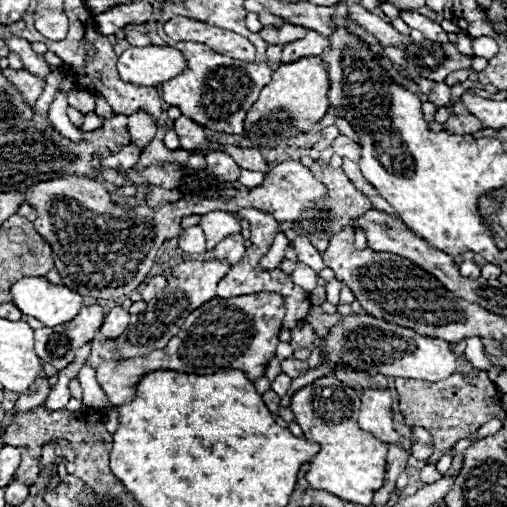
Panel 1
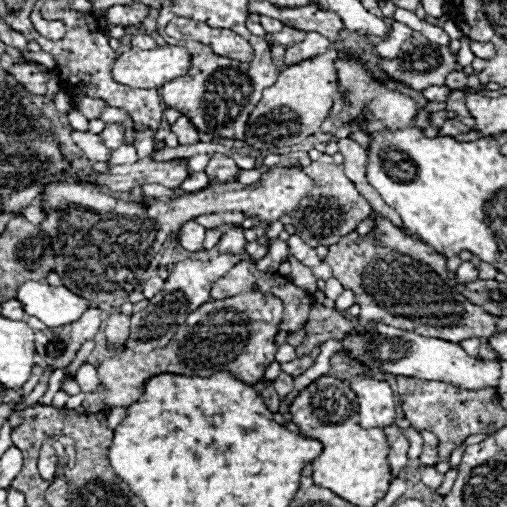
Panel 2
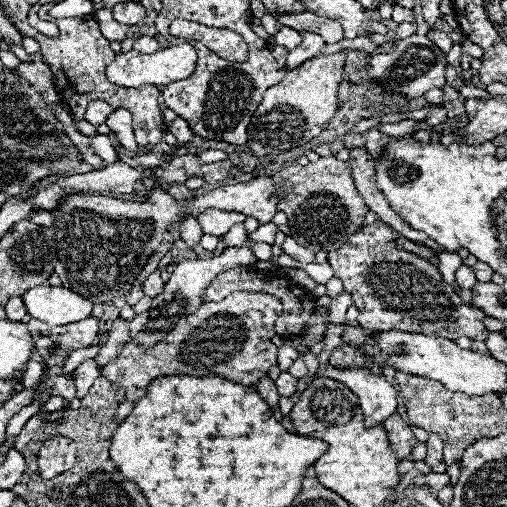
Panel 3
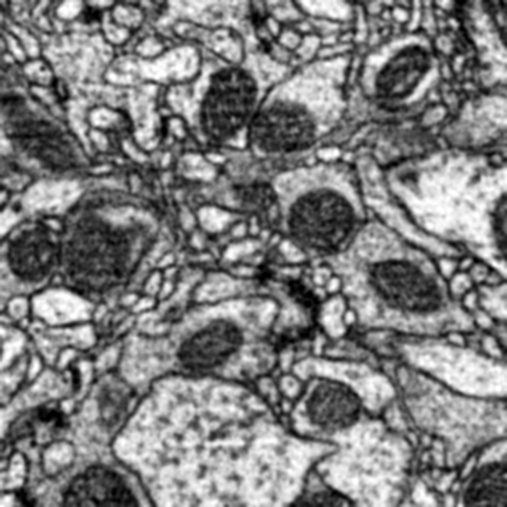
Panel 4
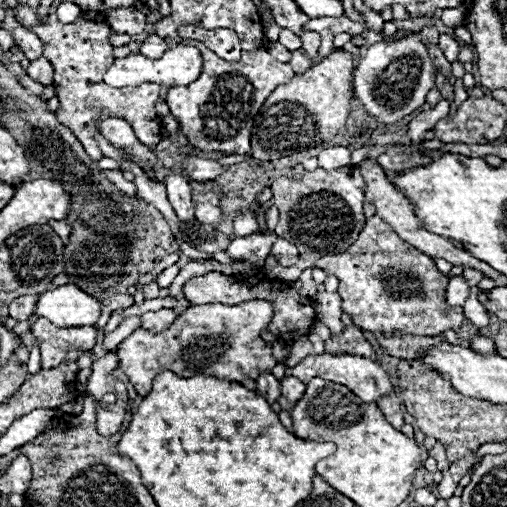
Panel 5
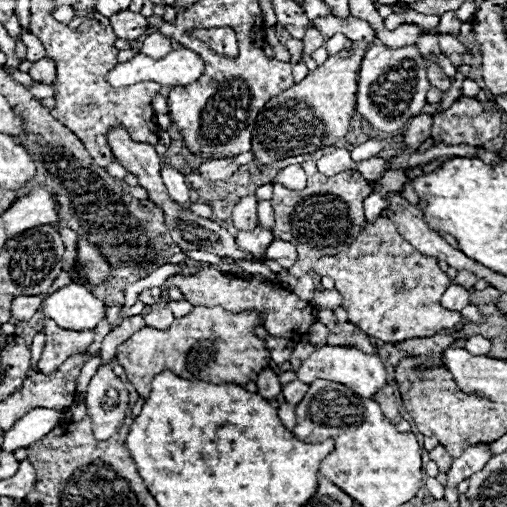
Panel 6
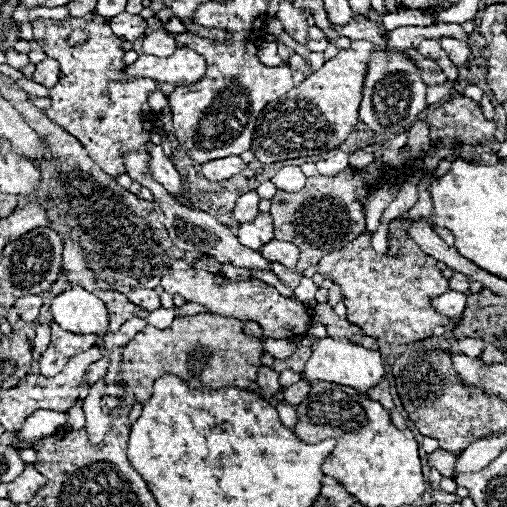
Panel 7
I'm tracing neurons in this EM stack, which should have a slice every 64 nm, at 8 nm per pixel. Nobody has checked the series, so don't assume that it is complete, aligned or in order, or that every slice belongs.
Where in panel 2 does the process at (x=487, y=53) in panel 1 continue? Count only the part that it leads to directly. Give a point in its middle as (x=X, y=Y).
(x=482, y=51)

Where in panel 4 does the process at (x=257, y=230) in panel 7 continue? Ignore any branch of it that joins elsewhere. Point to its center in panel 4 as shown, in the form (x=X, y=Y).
(x=252, y=251)

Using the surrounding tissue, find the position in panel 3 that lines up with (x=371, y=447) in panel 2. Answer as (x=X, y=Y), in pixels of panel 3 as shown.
(x=371, y=447)

